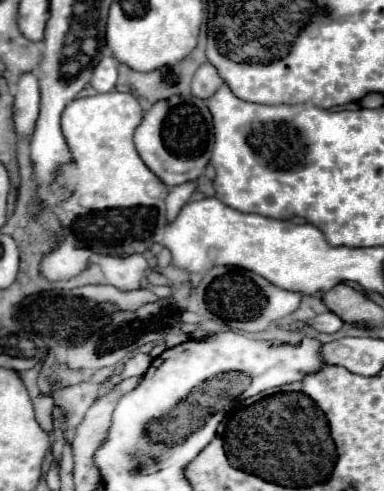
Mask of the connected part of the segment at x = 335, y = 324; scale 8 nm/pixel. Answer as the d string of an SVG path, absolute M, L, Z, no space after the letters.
M323 313L323 315L317 315L317 317L309 319L309 325L315 331L321 331L321 333L335 333L343 327L343 319L335 313Z

